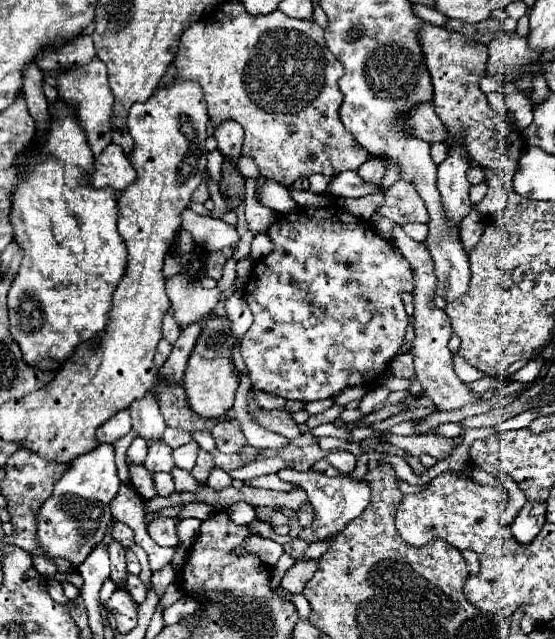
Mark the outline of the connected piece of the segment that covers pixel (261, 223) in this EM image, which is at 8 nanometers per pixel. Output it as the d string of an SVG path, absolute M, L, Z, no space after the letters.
M248 178L245 184L245 218L249 230L254 234L263 234L277 220L277 213L263 206L255 197L256 183L254 178Z

